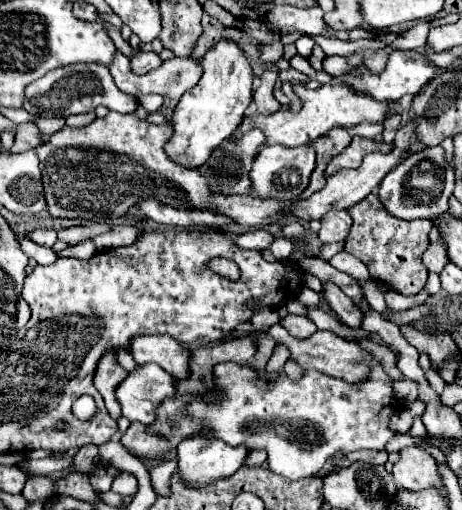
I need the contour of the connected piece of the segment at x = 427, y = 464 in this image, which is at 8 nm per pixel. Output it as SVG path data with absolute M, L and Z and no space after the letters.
M408 447L400 451L400 461L394 465L392 475L400 489L424 491L436 487L444 493L442 477L438 475L438 465L430 453L418 447Z

